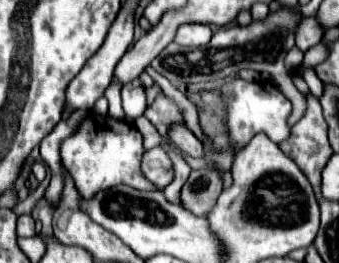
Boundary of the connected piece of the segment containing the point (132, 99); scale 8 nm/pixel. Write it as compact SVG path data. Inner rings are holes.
M133 80L129 84L123 86L123 110L125 116L129 120L135 120L143 114L143 110L147 108L147 100L145 100L145 88L139 80Z

